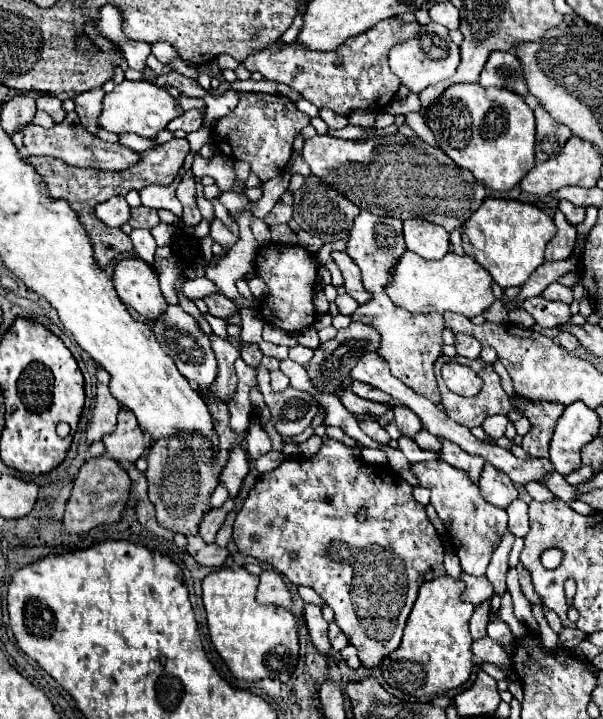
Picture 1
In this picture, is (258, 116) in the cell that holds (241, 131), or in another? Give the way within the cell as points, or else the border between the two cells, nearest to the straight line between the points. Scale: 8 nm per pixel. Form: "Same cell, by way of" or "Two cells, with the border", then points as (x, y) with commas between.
Same cell, by way of (251, 125)

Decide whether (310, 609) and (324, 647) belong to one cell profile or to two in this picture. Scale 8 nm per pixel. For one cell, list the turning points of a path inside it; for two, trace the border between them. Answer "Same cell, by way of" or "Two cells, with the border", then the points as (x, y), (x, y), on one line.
Same cell, by way of (314, 629)

